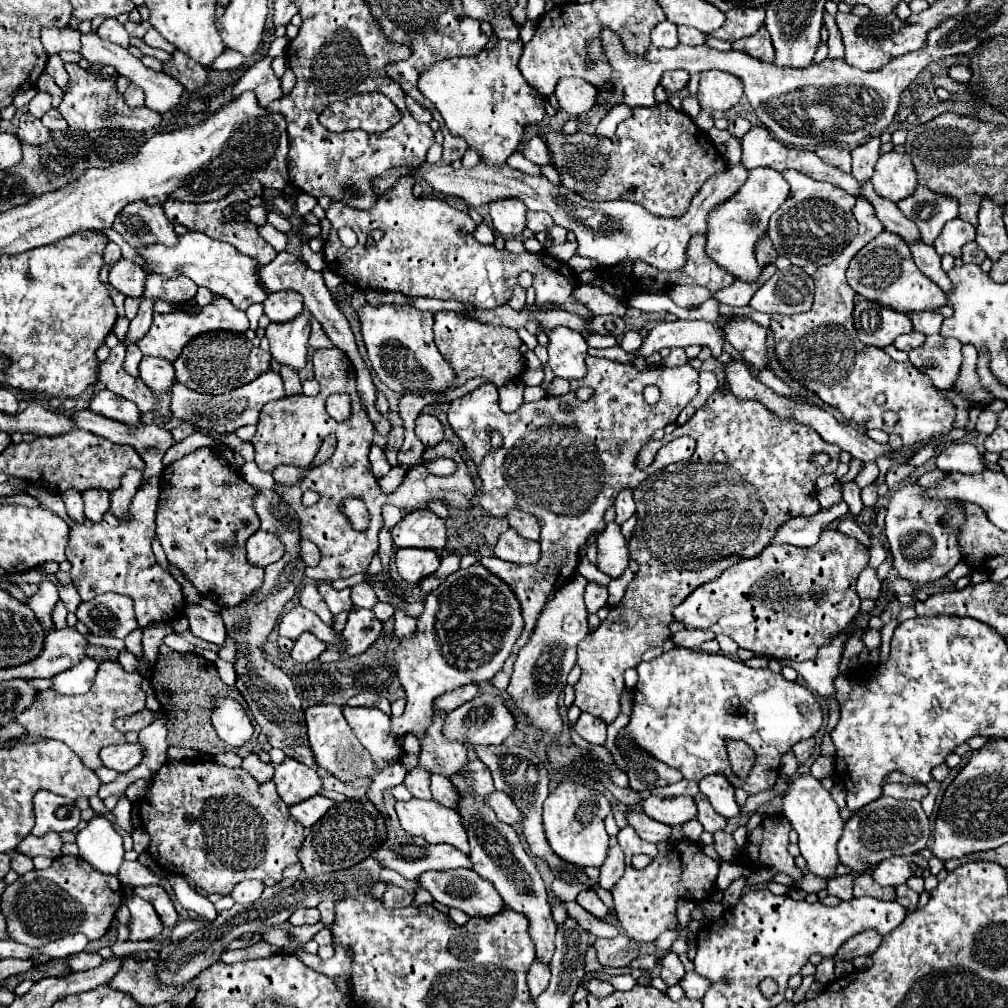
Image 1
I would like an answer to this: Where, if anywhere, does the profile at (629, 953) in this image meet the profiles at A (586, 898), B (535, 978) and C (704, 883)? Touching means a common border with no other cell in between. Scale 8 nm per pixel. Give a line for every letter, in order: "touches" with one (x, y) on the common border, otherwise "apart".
A: apart
B: apart
C: touches (630, 938)

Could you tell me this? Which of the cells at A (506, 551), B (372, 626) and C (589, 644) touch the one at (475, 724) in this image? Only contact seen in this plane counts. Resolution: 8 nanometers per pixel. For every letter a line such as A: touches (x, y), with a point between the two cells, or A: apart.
A: apart
B: apart
C: apart

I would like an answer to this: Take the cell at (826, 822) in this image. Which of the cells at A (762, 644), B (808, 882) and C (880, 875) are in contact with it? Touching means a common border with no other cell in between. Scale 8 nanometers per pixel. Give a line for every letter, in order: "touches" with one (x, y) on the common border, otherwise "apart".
A: apart
B: touches (817, 875)
C: apart

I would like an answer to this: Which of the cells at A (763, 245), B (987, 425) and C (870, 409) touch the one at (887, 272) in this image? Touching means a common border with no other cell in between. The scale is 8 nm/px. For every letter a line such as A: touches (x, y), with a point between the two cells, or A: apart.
A: apart
B: apart
C: touches (852, 258)

